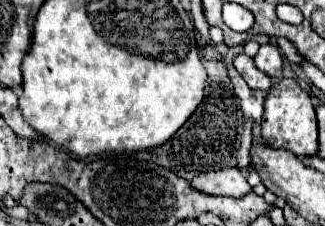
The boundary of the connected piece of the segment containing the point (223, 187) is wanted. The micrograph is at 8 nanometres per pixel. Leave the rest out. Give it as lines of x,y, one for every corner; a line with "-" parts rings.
236,167
200,173
190,181
190,185
192,185
192,189
206,193
206,195
230,195
230,197
238,197
238,199
252,191
244,173

